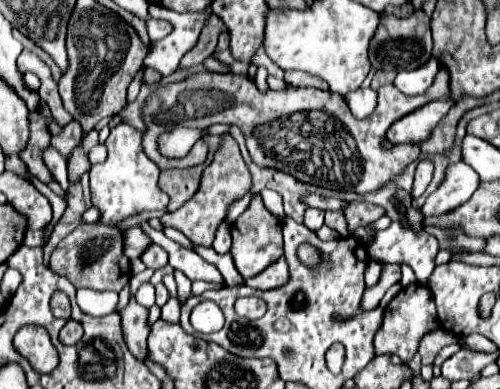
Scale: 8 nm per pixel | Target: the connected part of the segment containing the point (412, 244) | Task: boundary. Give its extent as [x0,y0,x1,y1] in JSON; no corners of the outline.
[368,218,440,284]

